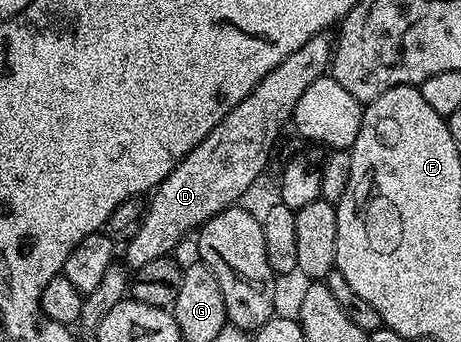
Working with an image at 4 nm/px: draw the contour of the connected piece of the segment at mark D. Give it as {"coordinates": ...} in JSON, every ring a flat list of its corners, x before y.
{"coordinates":[[329,33,312,36,312,40,304,44,304,48,296,48,296,52,292,52,280,65,272,68,272,72,268,72,264,80,260,80,260,84,256,84,256,88,252,88,252,92,248,92,248,96,244,96,244,100,240,100,240,104,236,104,236,108,232,108,232,112,228,112,228,116,224,116,224,120,220,120,220,124,216,124,216,128,212,128,212,132,208,132,208,136,204,136,204,140,200,140,200,144,196,144,196,148,192,148,192,152,184,156,181,164,149,195,150,207,124,254,124,262,129,269,138,269,153,258,167,257,174,252,178,241,189,230,197,231,209,218,242,200,249,192,250,185,265,172,266,165,270,162,270,153,274,150,274,141,277,140,282,125,285,122,287,125,293,119,296,104,300,104,300,96,304,96,310,85,329,71,335,45,335,39]]}

